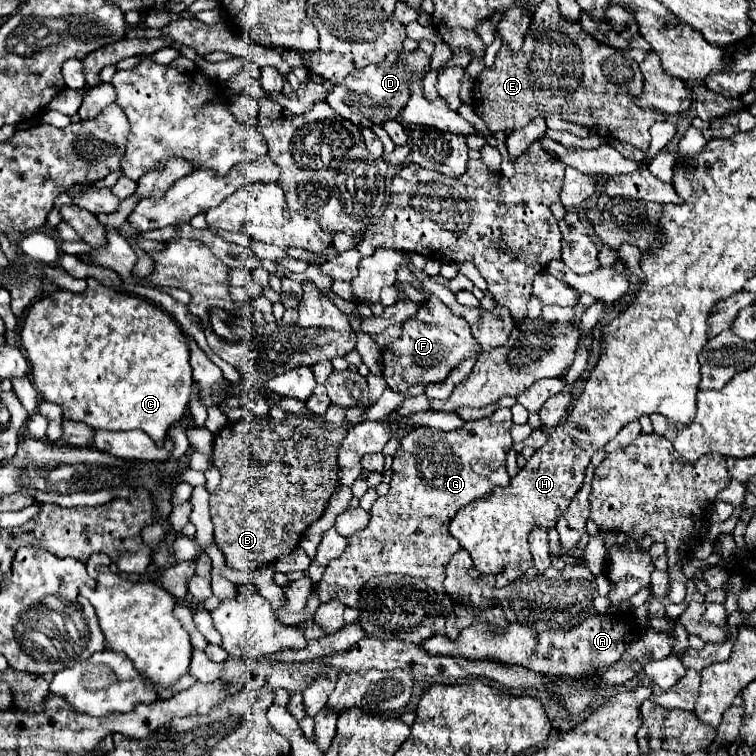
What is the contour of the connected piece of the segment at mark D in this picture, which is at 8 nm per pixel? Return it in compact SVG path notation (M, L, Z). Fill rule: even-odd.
M423 50L389 52L383 62L371 64L367 68L361 68L361 70L355 70L353 74L349 74L345 78L345 82L335 86L335 90L327 96L327 102L331 108L335 108L335 112L339 112L339 116L349 118L359 128L369 128L373 124L381 126L387 120L397 120L411 96L411 84L415 80L421 82L425 78L427 64L429 64L429 56ZM351 82L355 82L355 86ZM365 84L367 84L367 88L365 88Z

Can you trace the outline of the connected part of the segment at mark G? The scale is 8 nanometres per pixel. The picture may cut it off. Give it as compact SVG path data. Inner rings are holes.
M497 410L491 418L481 418L475 422L465 422L463 430L457 432L441 432L441 430L425 430L417 428L409 438L403 438L395 456L393 456L393 476L389 484L389 492L379 496L371 508L371 520L365 528L347 538L349 546L345 552L331 560L325 568L321 582L315 586L315 594L321 602L337 598L343 606L357 606L357 594L361 586L375 576L381 574L401 574L401 576L419 576L425 580L429 588L437 594L445 596L443 580L447 562L461 550L461 544L449 534L449 522L455 512L469 502L487 496L495 486L507 486L509 474L505 466L505 452L511 446L509 430L513 426L511 410Z

